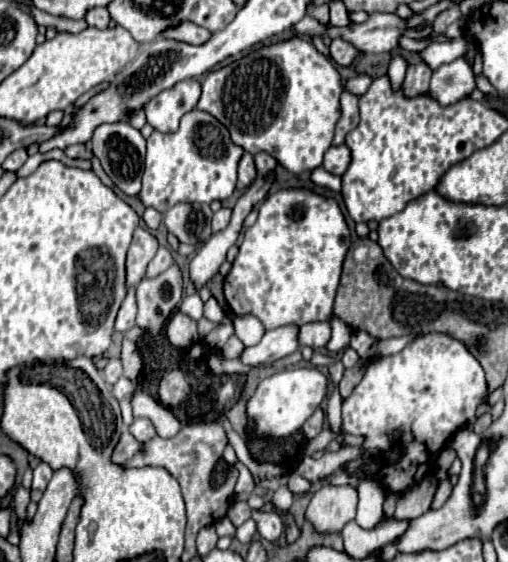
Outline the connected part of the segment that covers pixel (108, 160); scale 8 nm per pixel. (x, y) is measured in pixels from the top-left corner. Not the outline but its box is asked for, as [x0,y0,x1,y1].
[93,122,145,196]

